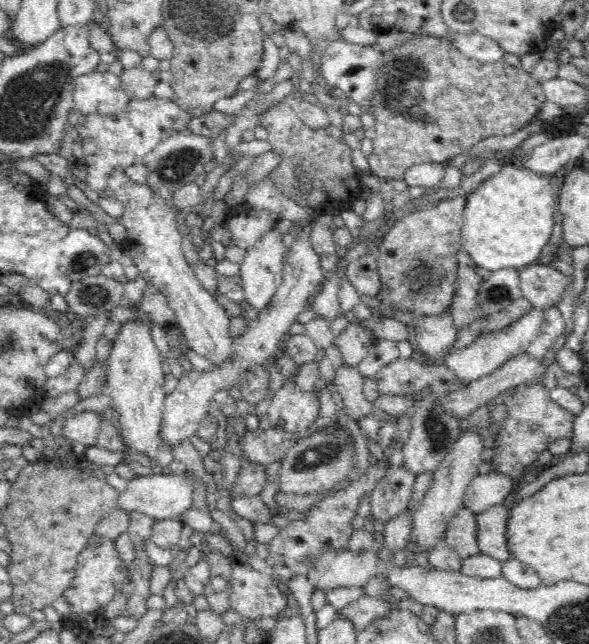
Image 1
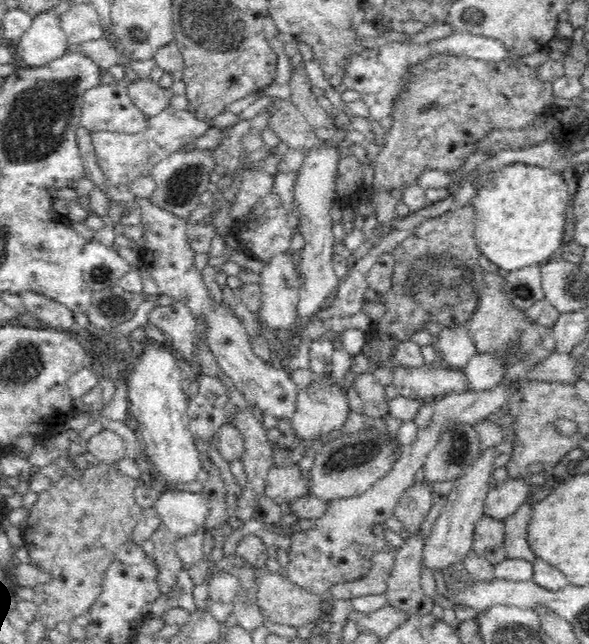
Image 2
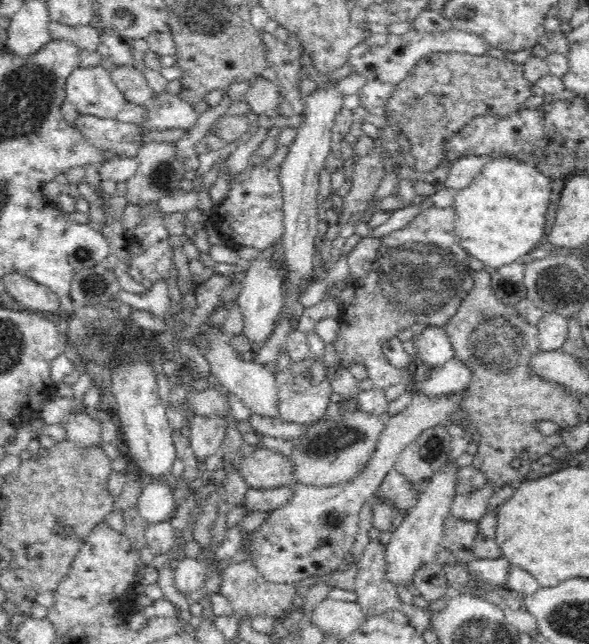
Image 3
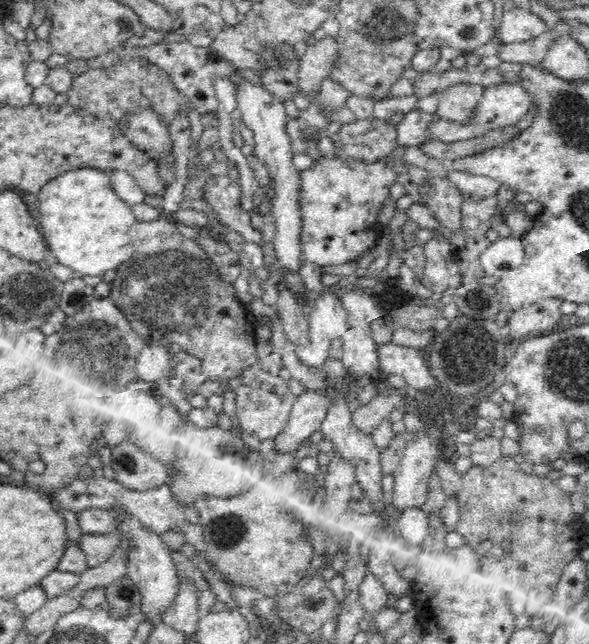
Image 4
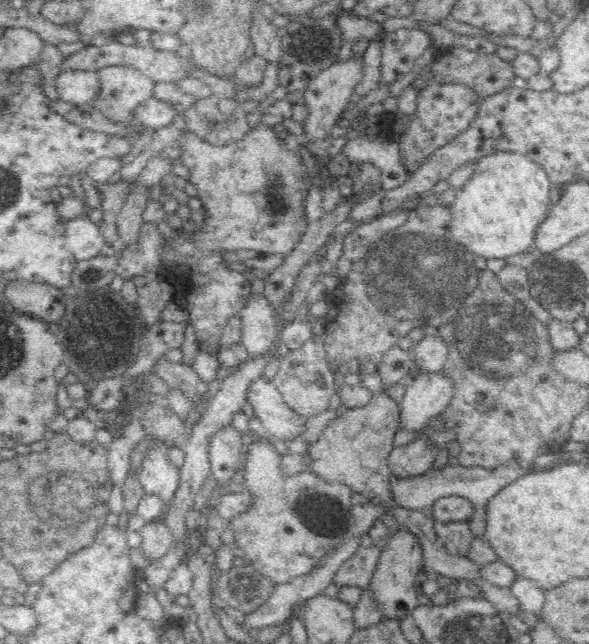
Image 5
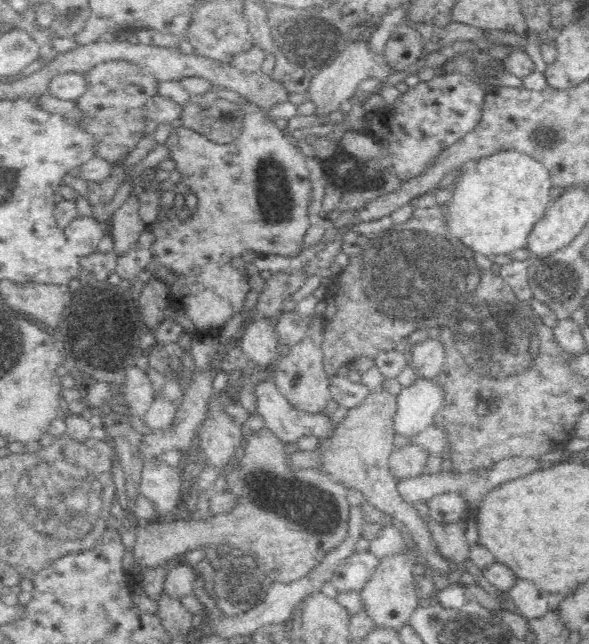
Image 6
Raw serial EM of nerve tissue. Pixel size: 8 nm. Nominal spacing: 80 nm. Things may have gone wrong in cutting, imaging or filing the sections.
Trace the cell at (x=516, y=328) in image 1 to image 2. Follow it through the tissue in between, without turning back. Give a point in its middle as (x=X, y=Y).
(x=483, y=373)

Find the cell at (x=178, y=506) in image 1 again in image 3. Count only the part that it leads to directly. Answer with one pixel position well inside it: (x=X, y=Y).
(x=157, y=504)

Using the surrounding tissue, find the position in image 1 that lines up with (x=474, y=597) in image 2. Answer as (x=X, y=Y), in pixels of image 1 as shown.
(x=444, y=594)

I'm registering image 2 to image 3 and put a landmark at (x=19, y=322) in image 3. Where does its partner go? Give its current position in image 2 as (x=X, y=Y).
(x=39, y=341)

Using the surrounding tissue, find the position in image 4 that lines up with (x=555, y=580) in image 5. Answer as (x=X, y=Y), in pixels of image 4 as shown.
(x=0, y=591)

